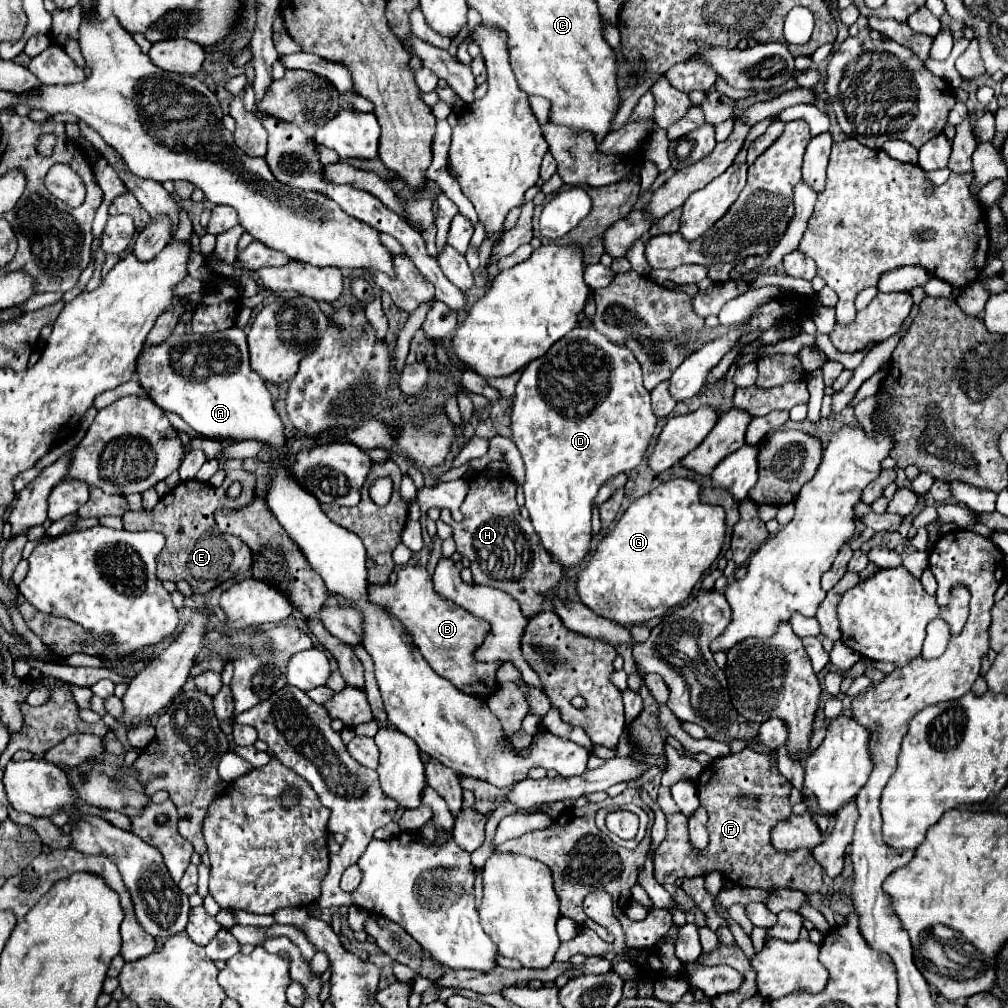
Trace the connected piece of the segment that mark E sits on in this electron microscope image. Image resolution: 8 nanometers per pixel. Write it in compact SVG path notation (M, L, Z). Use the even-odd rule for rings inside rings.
M233 469L227 473L223 485L217 489L211 487L209 483L201 483L195 479L181 481L171 493L161 497L161 501L155 505L155 509L139 511L139 513L127 511L123 515L123 527L127 531L151 529L151 531L163 533L167 543L157 559L159 579L161 581L169 579L173 583L185 579L193 587L193 593L207 593L215 585L219 585L227 579L243 577L247 573L247 569L251 569L251 565L253 565L253 553L249 551L249 545L245 545L237 537L219 533L217 523L215 523L215 511L225 509L225 507L241 509L241 507L249 505L255 499L255 479L257 477L251 471ZM233 481L239 481L243 485L243 493L237 499L227 499L225 491Z

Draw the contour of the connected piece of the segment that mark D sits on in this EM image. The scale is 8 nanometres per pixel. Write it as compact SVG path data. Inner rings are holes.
M575 327L569 335L565 335L561 341L557 341L543 357L531 361L525 369L523 375L517 383L517 393L515 393L515 401L513 401L513 415L511 415L511 441L517 445L521 459L525 463L525 483L523 483L523 493L525 493L525 507L529 511L531 523L537 531L537 535L541 537L543 547L547 549L547 553L553 557L553 561L557 561L563 571L569 571L573 567L577 567L591 551L591 507L593 507L593 499L599 491L599 487L603 483L607 483L613 475L619 473L629 473L633 471L645 457L651 437L655 433L655 425L657 425L657 417L651 411L651 403L649 403L649 391L643 387L643 377L641 377L641 367L637 363L637 359L633 359L633 353L623 347L623 345L615 345L611 343L605 335L601 335L599 331L591 329L591 327Z

